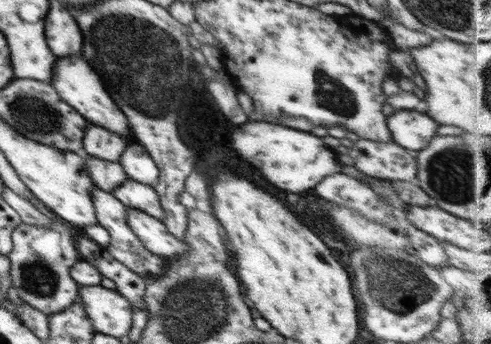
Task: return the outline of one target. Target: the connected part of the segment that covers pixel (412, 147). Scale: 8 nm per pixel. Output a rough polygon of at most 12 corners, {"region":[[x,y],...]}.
{"region":[[421,109],[386,118],[393,142],[415,153],[443,130]]}

